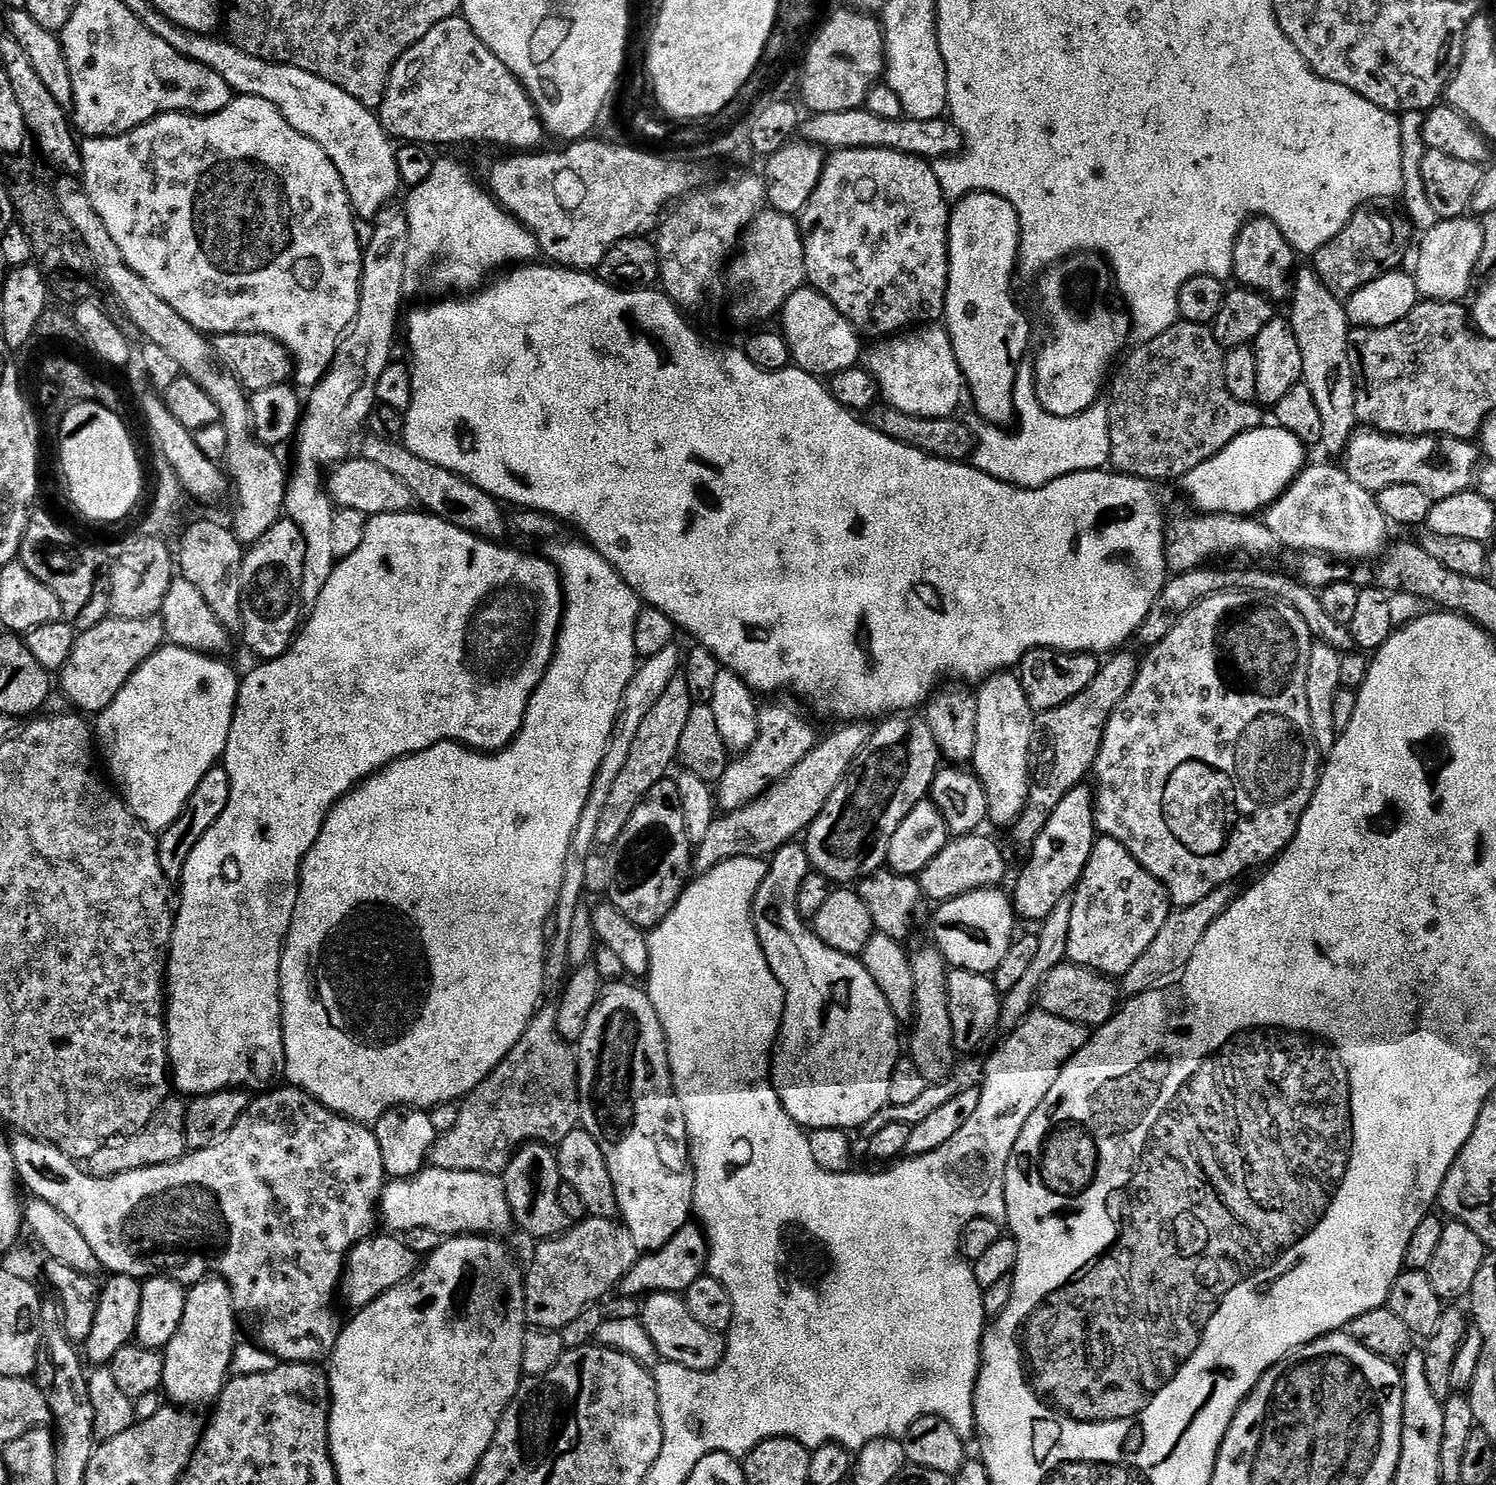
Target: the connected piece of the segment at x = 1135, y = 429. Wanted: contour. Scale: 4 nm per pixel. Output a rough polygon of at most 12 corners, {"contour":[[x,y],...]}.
{"contour":[[1180,320],[1127,353],[1106,400],[1117,469],[1183,478],[1261,405]]}

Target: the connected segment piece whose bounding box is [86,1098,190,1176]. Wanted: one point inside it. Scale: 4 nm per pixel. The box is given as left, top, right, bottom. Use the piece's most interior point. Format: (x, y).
(164, 1140)

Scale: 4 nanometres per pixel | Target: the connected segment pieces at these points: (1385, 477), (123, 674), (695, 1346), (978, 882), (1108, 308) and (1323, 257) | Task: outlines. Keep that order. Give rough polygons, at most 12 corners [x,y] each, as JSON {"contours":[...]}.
{"contours":[[[1353,432],[1342,467],[1373,494],[1406,484],[1433,503],[1469,491],[1479,447],[1431,435]],[[159,615],[83,629],[58,673],[99,714],[165,640]],[[645,1295],[638,1319],[661,1361],[699,1372],[721,1337],[683,1295]],[[988,836],[949,839],[918,877],[943,902],[999,885],[1004,852]],[[1101,255],[1040,280],[1048,337],[1034,395],[1077,416],[1101,399],[1132,318]],[[1365,206],[1314,254],[1330,294],[1347,298],[1397,271],[1414,229]]]}

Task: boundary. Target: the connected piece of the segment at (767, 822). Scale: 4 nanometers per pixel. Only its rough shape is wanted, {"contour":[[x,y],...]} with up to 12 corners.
{"contour":[[873,729],[823,737],[759,800],[716,819],[696,874],[795,841]]}

